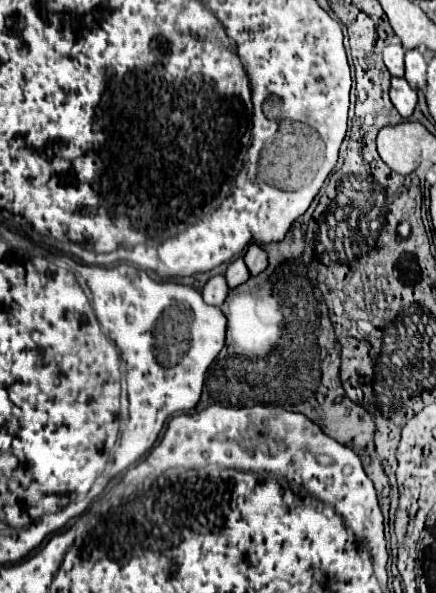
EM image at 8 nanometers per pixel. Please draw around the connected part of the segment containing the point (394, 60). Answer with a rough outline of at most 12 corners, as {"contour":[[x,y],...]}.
{"contour":[[393,42],[383,50],[391,76],[405,74],[405,48]]}

